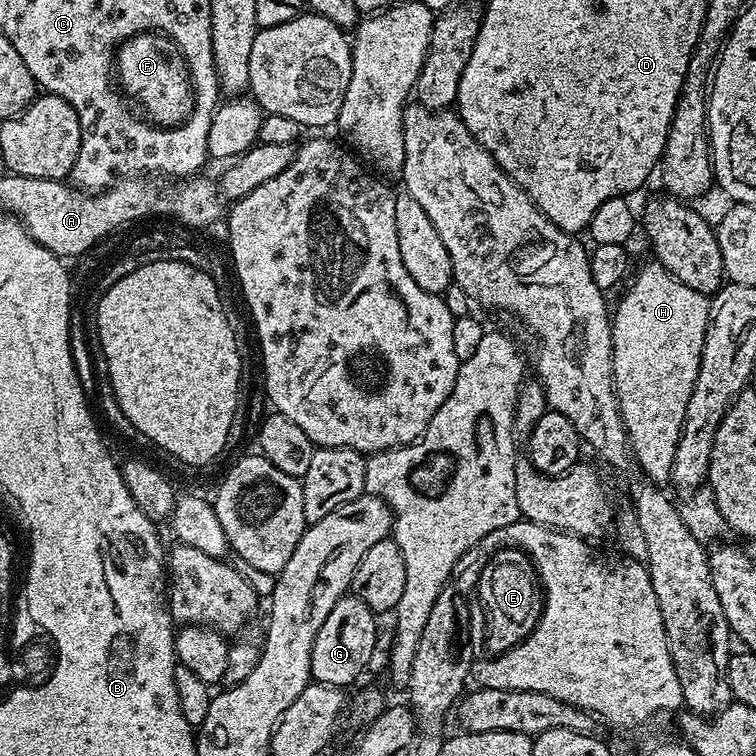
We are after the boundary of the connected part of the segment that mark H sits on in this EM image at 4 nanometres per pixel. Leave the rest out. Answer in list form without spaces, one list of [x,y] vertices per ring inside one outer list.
[[[649,262],[644,269],[631,281],[632,286],[628,294],[621,300],[620,306],[615,307],[612,322],[612,380],[616,384],[616,400],[620,404],[620,413],[624,419],[624,425],[628,431],[628,443],[632,445],[632,455],[635,463],[640,464],[639,471],[647,476],[655,484],[664,486],[672,479],[672,467],[674,466],[674,456],[678,454],[678,442],[680,441],[680,431],[684,428],[687,407],[690,406],[690,396],[694,394],[694,384],[698,382],[698,368],[702,362],[702,346],[706,338],[708,329],[708,309],[710,307],[709,297],[698,294],[698,290],[690,290],[678,278],[669,274],[661,264]]]

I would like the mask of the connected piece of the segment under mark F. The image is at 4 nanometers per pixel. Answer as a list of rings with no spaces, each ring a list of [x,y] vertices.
[[[143,32],[130,37],[120,45],[114,57],[114,72],[119,87],[143,109],[151,123],[162,128],[174,128],[192,115],[194,80],[184,53],[168,36],[159,32]]]

